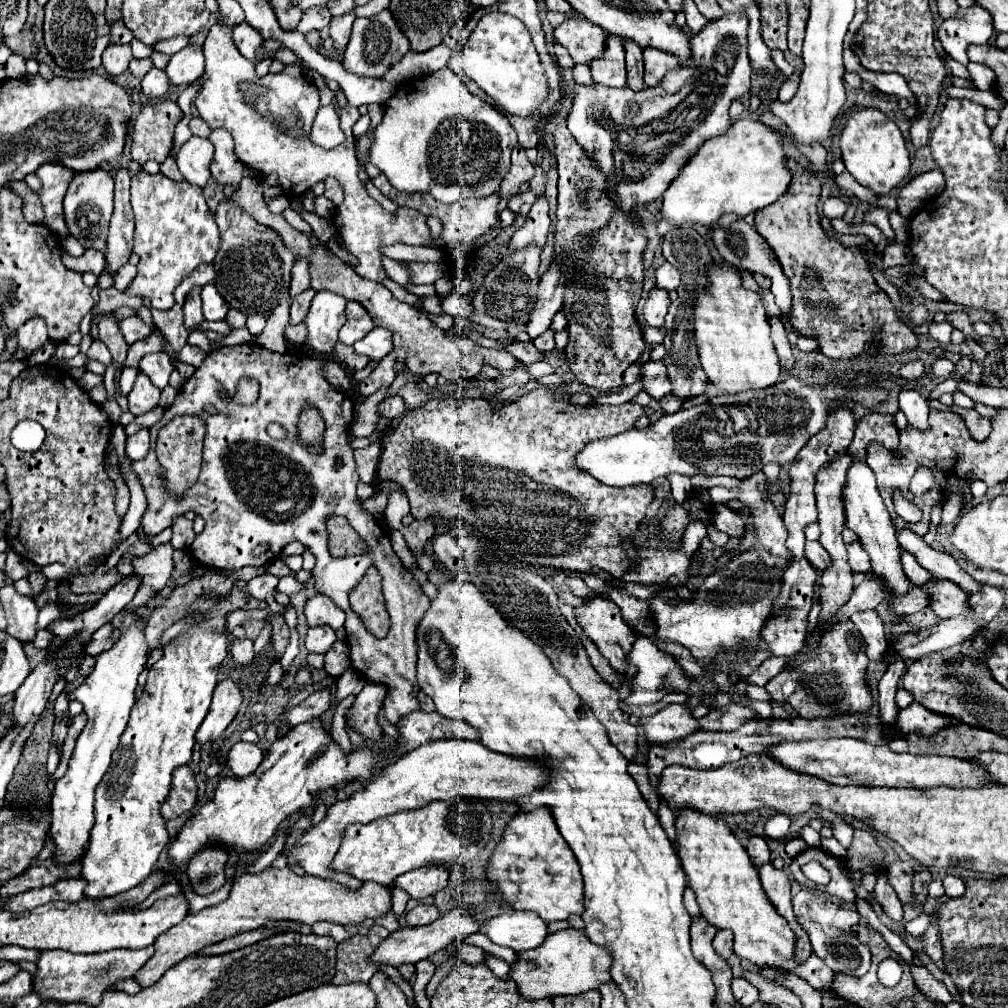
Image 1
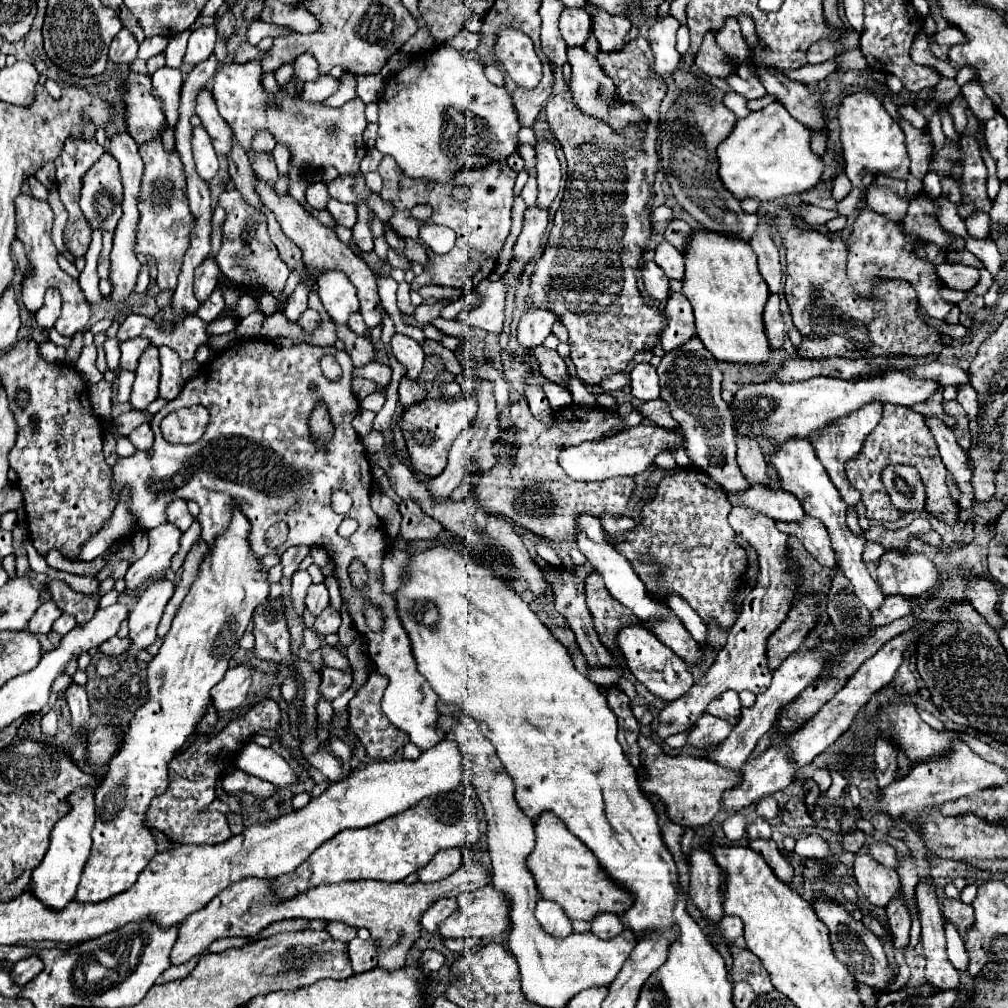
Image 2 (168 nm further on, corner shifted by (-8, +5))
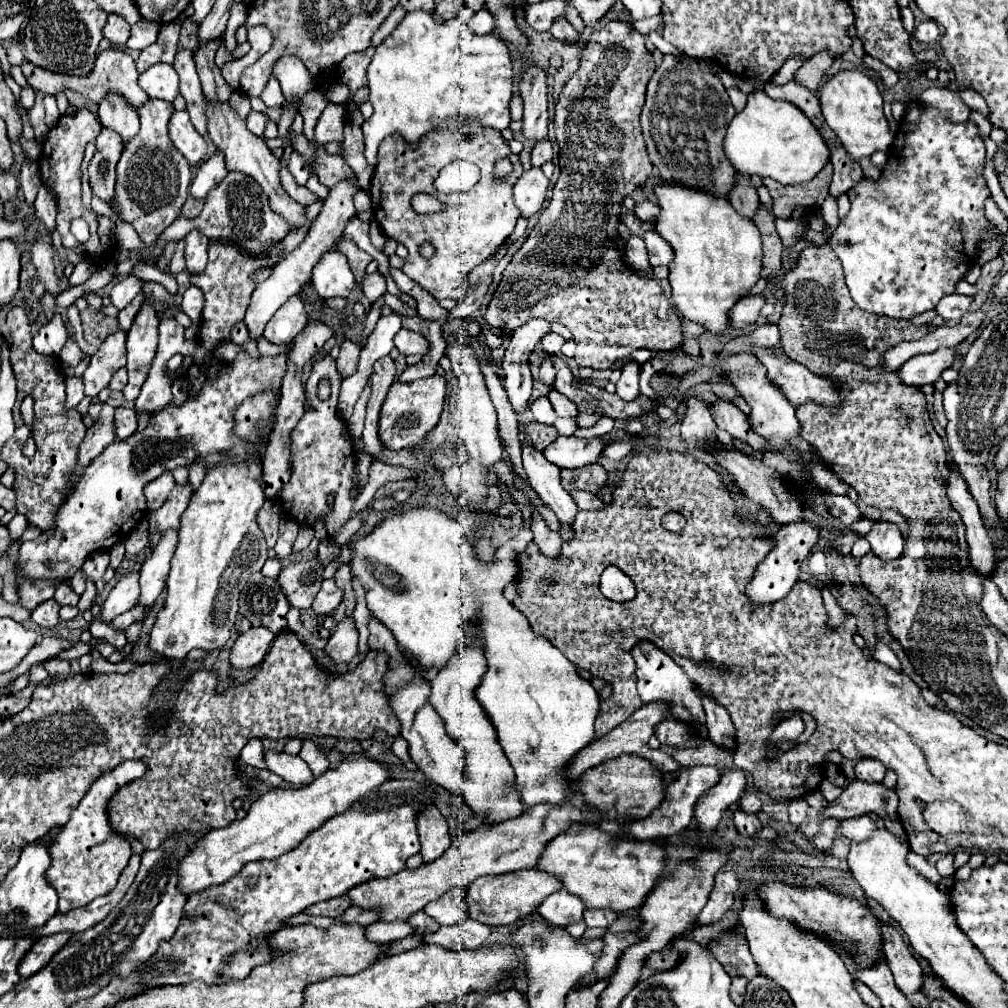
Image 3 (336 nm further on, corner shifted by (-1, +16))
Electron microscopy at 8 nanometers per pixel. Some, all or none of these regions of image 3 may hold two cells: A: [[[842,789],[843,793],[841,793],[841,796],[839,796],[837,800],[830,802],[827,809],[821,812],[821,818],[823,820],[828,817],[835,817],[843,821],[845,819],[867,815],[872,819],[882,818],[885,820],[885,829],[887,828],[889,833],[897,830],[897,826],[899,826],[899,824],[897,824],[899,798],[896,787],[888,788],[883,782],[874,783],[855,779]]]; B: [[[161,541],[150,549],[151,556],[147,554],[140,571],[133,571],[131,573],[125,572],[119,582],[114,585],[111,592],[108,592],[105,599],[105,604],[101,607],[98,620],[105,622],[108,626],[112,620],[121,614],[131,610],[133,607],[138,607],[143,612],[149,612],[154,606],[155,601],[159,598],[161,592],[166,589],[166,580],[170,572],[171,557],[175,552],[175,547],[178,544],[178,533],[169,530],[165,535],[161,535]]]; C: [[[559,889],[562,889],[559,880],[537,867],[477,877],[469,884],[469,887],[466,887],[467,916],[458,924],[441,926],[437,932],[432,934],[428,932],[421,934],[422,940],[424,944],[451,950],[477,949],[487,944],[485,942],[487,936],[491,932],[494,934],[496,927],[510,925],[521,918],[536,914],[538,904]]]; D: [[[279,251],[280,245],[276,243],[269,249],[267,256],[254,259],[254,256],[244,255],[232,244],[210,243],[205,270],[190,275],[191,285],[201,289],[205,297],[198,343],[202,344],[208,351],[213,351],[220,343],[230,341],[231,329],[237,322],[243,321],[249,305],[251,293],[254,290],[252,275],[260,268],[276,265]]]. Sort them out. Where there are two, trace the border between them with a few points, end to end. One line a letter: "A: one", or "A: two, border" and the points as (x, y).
A: one
B: two, border (140, 571), (137, 577), (139, 591), (137, 593), (136, 606)
C: two, border (466, 916), (477, 919), (493, 929)
D: one

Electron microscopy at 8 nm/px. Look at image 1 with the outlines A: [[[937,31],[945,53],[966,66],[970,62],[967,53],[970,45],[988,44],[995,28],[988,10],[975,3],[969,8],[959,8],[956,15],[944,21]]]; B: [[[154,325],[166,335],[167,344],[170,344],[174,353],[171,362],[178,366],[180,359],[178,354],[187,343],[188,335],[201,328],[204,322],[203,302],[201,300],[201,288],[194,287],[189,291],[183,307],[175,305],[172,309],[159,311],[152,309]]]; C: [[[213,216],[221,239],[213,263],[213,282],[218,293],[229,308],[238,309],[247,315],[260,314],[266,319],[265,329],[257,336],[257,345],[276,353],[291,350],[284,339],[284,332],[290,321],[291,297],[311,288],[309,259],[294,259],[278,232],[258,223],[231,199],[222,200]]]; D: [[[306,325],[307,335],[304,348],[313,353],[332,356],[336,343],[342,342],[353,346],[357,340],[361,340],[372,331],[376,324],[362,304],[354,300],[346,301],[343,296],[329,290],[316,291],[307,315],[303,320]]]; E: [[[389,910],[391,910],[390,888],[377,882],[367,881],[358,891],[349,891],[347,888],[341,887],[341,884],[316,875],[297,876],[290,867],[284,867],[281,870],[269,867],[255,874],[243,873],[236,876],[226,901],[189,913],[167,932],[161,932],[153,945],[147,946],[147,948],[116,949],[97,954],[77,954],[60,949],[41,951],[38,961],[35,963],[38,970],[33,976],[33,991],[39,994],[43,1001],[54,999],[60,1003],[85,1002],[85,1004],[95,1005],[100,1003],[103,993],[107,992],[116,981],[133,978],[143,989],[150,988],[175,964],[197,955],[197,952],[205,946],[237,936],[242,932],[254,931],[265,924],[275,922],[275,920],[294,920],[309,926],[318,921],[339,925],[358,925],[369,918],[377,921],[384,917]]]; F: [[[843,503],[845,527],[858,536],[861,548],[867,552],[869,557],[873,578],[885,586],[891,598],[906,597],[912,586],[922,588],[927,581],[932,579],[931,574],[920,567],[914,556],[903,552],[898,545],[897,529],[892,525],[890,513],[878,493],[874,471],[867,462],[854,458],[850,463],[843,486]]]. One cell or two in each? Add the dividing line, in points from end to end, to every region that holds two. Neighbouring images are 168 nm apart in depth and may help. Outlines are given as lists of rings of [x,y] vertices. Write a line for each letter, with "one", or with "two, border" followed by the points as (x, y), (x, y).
A: one
B: two, border (182, 307), (183, 325), (190, 332)
C: two, border (295, 259), (288, 281), (288, 294), (290, 297)
D: two, border (347, 301), (344, 309), (345, 320), (338, 331), (339, 340)
E: two, border (153, 945), (153, 952), (133, 977)
F: two, border (902, 551), (900, 553), (901, 567), (912, 585)

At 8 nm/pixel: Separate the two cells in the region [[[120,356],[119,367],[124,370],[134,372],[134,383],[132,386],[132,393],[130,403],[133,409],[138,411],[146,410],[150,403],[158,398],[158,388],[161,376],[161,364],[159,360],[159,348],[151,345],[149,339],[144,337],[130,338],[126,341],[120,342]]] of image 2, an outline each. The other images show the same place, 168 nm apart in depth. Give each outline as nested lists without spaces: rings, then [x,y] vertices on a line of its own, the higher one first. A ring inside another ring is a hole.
[[[135,337],[120,342],[119,344],[120,352],[122,352],[119,367],[124,370],[135,371],[142,353],[144,353],[146,348],[149,347],[149,339],[144,337]]]
[[[149,344],[137,363],[134,372],[134,383],[130,403],[133,409],[146,410],[150,403],[158,398],[158,388],[161,376],[159,348]]]

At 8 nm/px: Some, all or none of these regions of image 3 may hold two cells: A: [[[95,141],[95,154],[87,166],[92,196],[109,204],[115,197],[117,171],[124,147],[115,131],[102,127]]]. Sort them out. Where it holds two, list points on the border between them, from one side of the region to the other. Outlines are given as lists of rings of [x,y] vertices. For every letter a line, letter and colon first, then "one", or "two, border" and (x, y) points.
A: one

